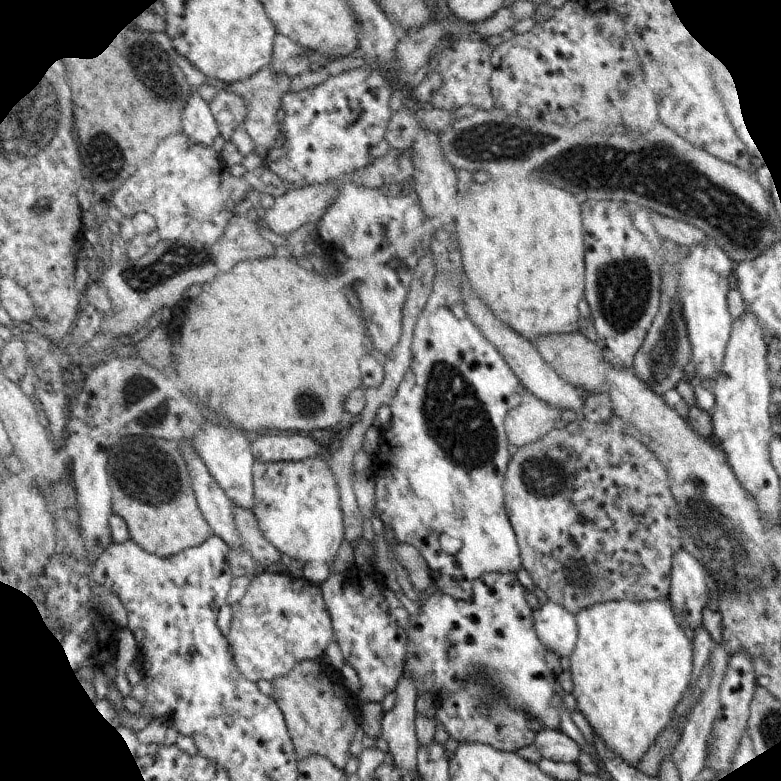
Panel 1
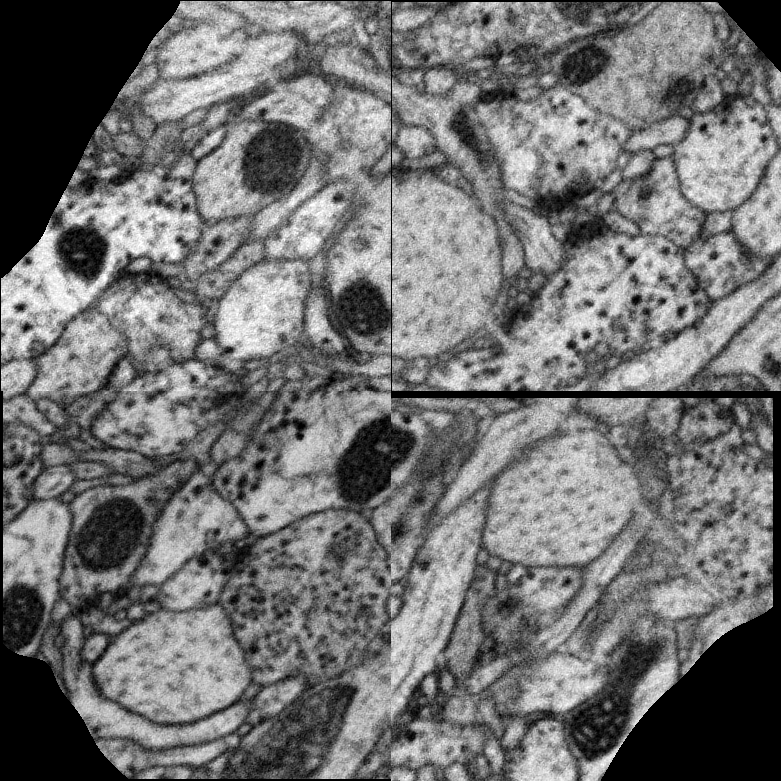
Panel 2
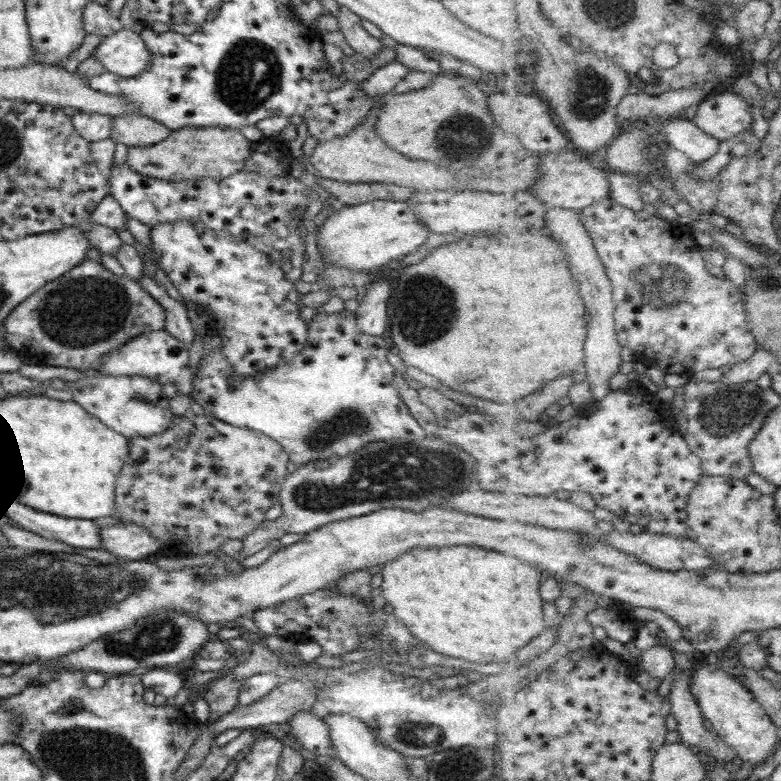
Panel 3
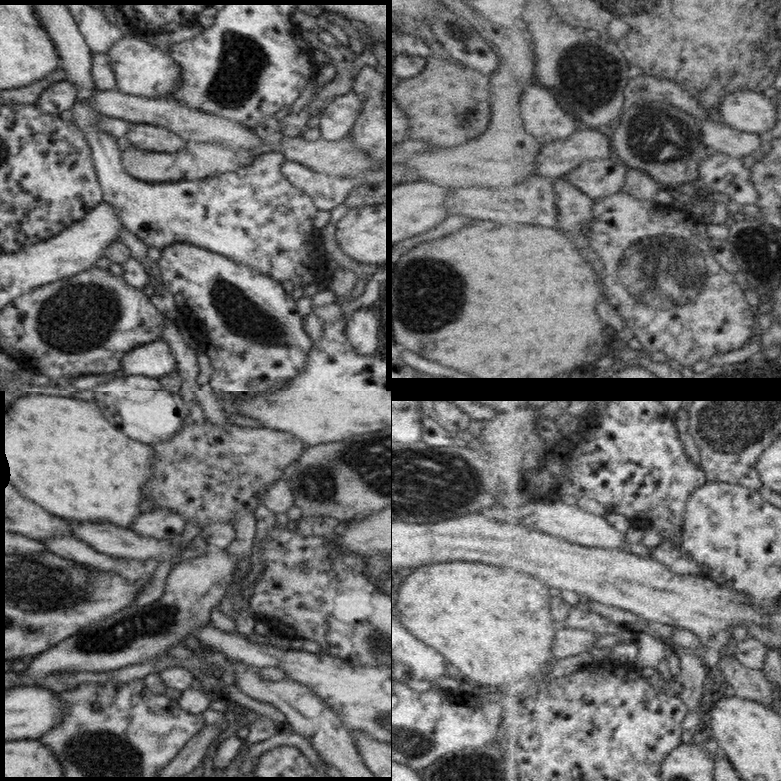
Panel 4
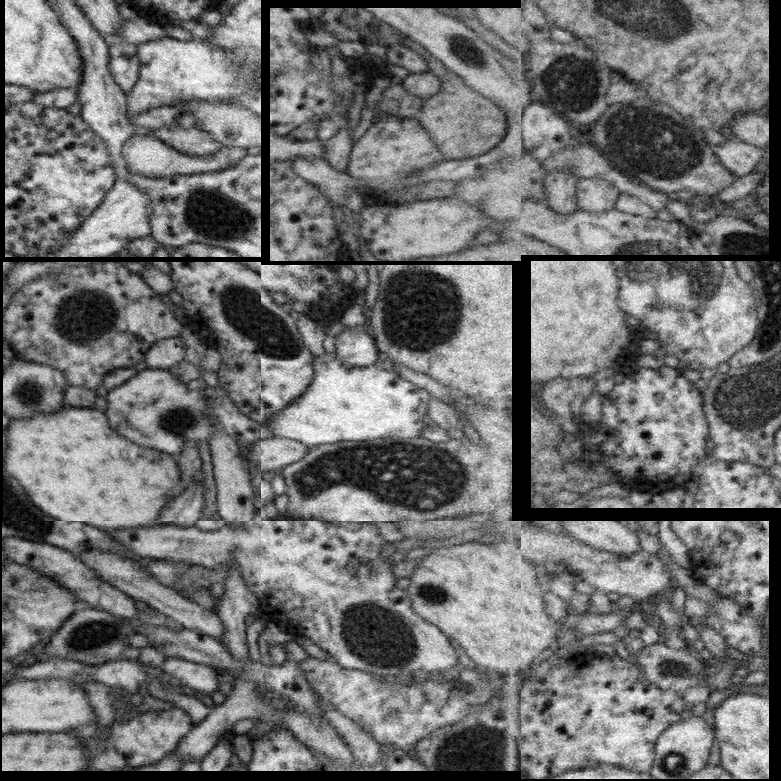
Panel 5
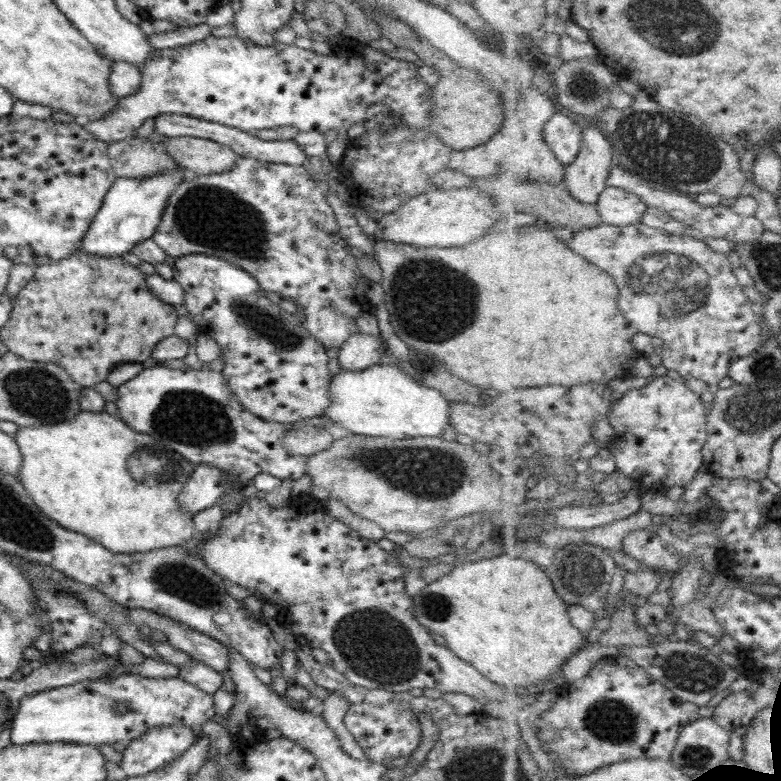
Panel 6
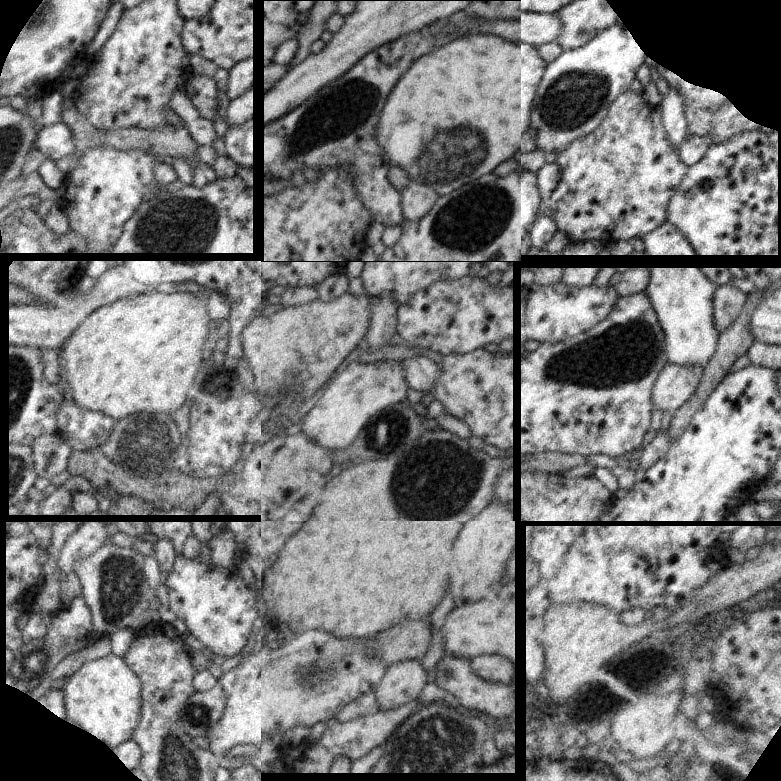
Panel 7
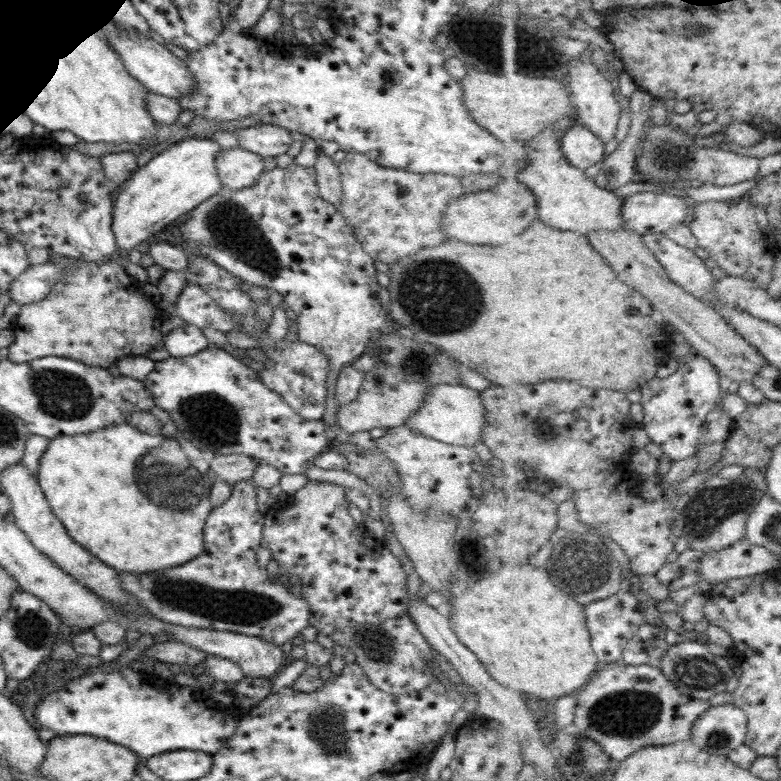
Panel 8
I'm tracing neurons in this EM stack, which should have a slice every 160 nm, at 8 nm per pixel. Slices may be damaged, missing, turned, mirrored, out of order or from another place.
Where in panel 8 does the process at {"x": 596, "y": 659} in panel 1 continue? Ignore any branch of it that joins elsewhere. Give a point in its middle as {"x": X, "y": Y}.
{"x": 87, "y": 479}

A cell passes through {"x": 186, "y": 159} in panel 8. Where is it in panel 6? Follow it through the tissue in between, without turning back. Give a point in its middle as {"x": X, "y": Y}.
{"x": 129, "y": 214}

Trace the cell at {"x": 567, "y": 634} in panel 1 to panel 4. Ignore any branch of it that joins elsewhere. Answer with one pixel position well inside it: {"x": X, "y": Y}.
{"x": 144, "y": 402}

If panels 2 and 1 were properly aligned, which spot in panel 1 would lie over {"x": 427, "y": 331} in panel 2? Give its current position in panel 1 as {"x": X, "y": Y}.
{"x": 336, "y": 345}

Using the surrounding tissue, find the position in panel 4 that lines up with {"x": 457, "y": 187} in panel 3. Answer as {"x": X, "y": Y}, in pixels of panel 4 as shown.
{"x": 458, "y": 174}

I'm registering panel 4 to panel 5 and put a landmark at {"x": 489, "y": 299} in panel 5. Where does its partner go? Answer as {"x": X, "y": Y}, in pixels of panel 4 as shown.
{"x": 499, "y": 281}

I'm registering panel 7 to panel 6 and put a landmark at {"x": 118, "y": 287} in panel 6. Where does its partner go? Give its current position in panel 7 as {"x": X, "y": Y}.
{"x": 624, "y": 215}

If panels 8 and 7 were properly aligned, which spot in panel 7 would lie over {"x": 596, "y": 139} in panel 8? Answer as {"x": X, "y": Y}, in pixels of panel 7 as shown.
{"x": 480, "y": 693}

